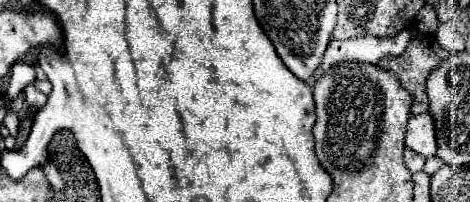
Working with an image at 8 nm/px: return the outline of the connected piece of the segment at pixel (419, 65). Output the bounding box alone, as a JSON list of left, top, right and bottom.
[380,37,452,115]

